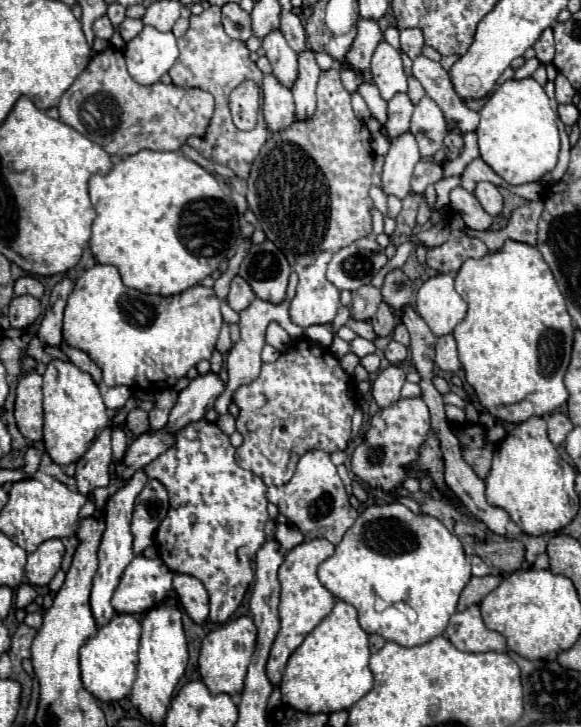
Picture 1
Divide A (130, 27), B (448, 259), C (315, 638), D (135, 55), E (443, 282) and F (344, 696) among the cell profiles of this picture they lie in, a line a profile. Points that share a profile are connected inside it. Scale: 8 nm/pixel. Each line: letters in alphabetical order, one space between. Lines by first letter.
A
B
C F
D
E

